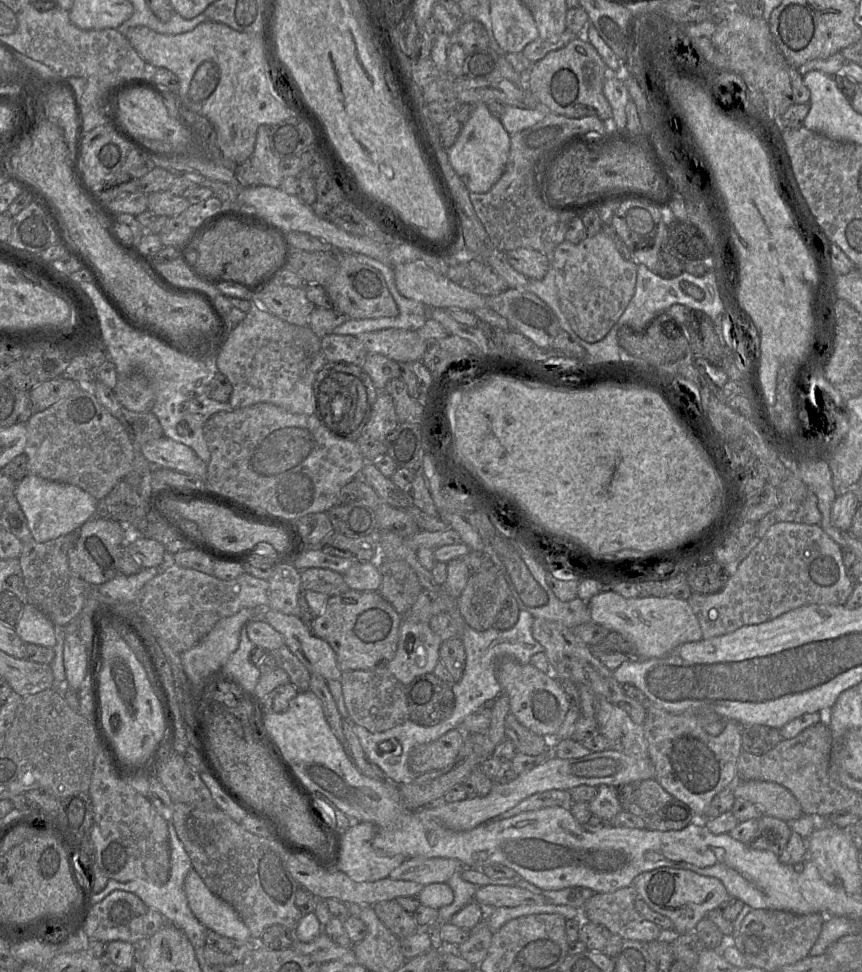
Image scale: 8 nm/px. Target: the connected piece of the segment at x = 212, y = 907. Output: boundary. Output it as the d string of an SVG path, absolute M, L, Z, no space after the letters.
M194 869L185 877L184 890L191 911L207 929L230 939L251 940L249 928L236 910L214 895Z

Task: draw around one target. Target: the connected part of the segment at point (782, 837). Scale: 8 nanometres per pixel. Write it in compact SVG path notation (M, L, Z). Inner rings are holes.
M763 815L759 818L758 828L748 846L756 850L771 851L779 857L792 834L787 822L772 816Z

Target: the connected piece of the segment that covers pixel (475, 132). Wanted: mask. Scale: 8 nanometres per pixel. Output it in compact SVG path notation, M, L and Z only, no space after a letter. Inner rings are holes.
M486 103L475 104L456 141L448 149L448 159L470 192L485 193L504 172L510 151L511 135L500 119L493 117Z

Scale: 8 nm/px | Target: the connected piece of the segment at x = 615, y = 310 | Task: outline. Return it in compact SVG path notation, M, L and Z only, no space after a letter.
M600 231L577 244L564 240L551 256L560 307L572 329L588 343L602 340L618 322L631 301L637 264L626 260L613 240Z

